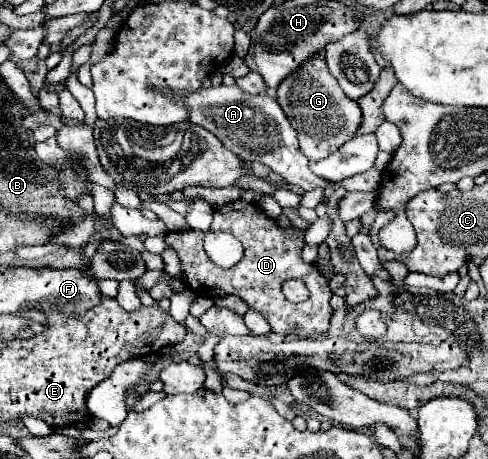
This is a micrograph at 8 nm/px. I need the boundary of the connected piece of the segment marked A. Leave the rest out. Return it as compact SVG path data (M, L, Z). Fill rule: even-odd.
M237 85L225 87L209 87L209 89L197 89L195 93L185 93L183 105L189 111L189 121L205 127L215 137L221 137L233 153L239 157L245 157L245 161L259 161L267 167L271 167L277 175L281 175L285 181L299 185L303 191L315 189L315 187L327 187L329 181L321 179L311 173L309 159L301 153L297 143L297 133L291 129L285 113L281 111L279 103L271 95L249 95L241 91Z

